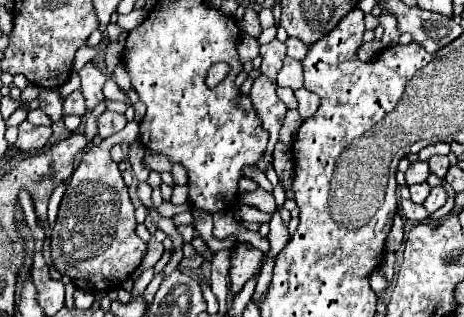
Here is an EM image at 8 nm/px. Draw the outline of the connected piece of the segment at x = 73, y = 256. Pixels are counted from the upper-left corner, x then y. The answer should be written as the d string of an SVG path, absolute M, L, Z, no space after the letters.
M129 121L119 133L103 139L99 147L97 145L91 147L91 151L85 155L85 159L81 161L81 165L73 171L73 175L69 179L67 191L65 191L61 207L59 207L59 217L57 217L53 233L51 233L51 259L53 259L55 269L61 275L69 275L73 285L83 291L101 293L101 291L117 289L123 281L127 281L133 275L133 271L139 267L139 263L145 255L145 249L147 249L147 245L135 233L137 221L133 215L133 203L129 199L127 185L121 177L117 163L109 155L111 145L123 143L123 139L139 139L139 123L137 121Z

